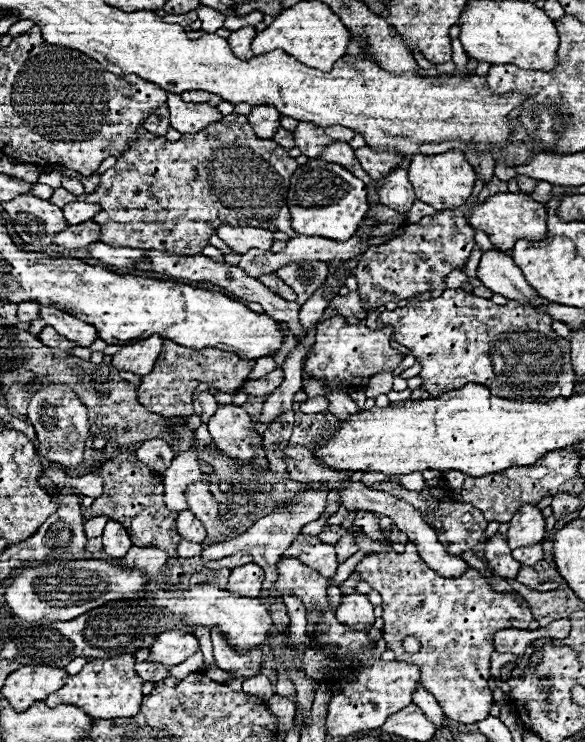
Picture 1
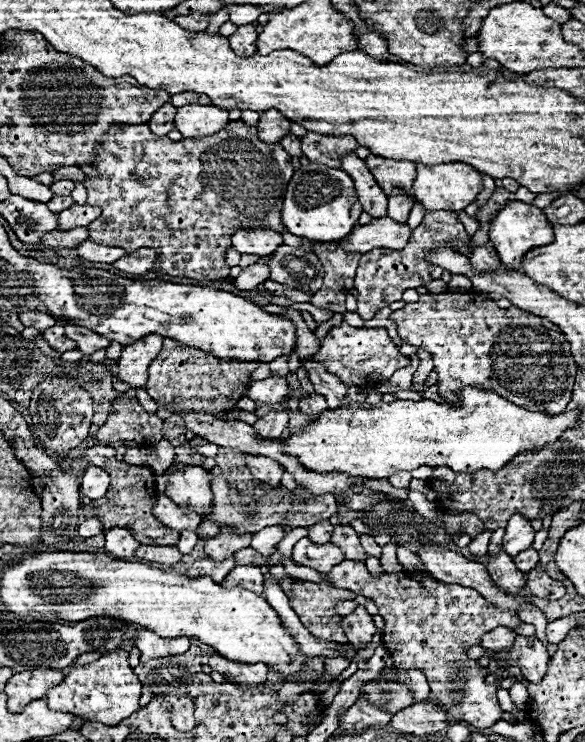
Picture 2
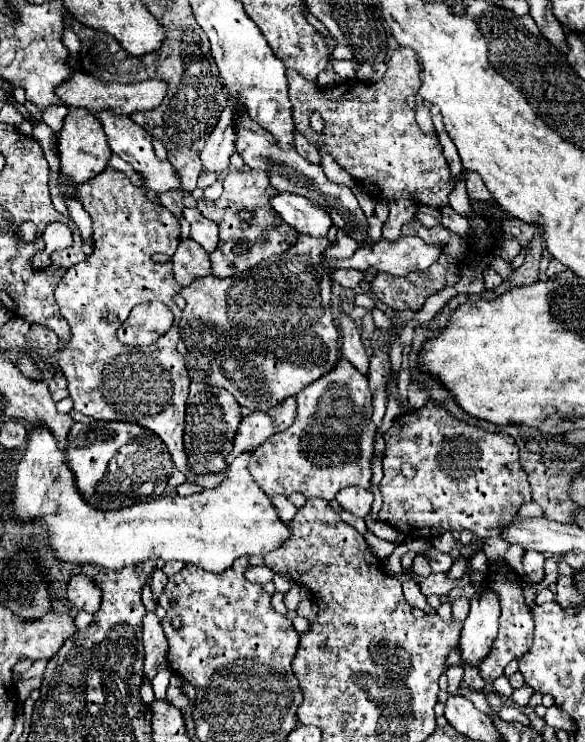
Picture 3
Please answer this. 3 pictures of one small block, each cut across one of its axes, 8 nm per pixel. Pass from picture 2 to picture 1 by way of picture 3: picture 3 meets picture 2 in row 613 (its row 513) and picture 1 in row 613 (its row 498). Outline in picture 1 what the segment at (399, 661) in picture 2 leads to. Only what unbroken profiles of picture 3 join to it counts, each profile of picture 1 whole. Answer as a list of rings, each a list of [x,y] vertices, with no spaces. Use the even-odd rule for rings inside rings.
[[[406,542],[406,552],[378,552],[372,556],[366,556],[358,562],[354,572],[360,574],[360,580],[366,580],[376,592],[382,596],[382,608],[384,608],[384,640],[386,648],[396,654],[398,662],[408,662],[420,668],[422,684],[428,688],[428,692],[438,700],[444,714],[460,724],[476,724],[480,718],[486,718],[490,714],[490,708],[494,704],[492,690],[488,688],[490,678],[490,654],[494,650],[492,638],[502,628],[518,628],[526,630],[528,624],[534,620],[532,612],[524,606],[520,606],[520,600],[508,594],[492,592],[486,578],[474,570],[468,568],[462,578],[442,578],[434,570],[430,570],[424,560],[416,554],[416,546],[412,542]],[[414,636],[420,642],[420,650],[410,654],[404,650],[404,638]]]

